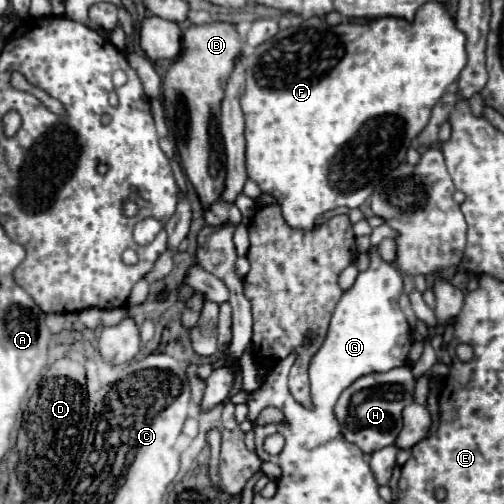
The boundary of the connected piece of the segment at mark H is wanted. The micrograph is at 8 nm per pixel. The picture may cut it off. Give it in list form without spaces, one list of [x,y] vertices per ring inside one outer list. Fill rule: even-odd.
[[[410,365],[396,367],[386,373],[370,373],[356,379],[338,399],[334,415],[342,427],[342,435],[356,443],[364,453],[392,445],[402,429],[402,409],[414,401],[414,377]]]

